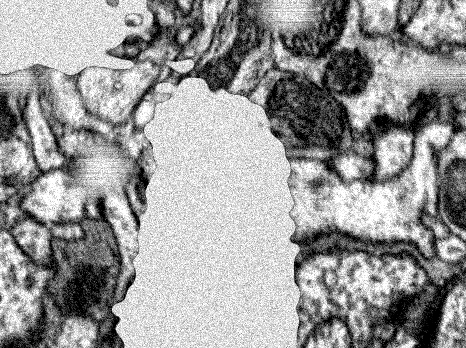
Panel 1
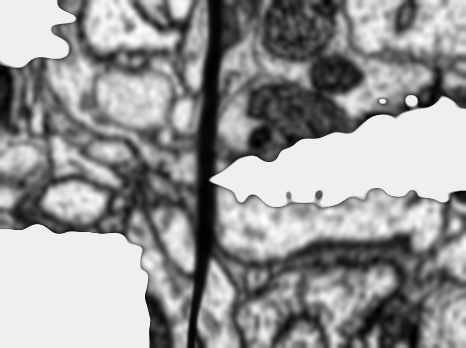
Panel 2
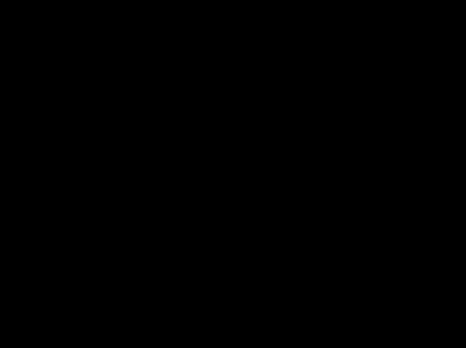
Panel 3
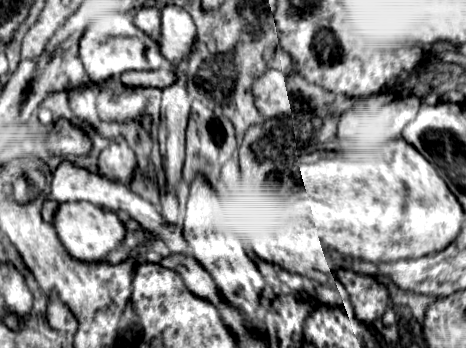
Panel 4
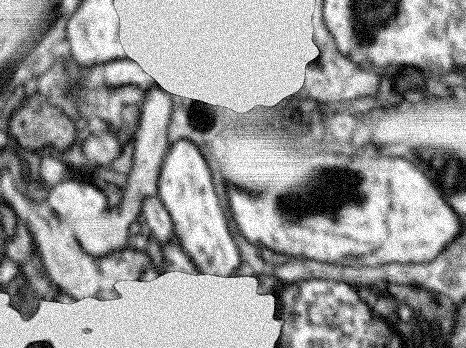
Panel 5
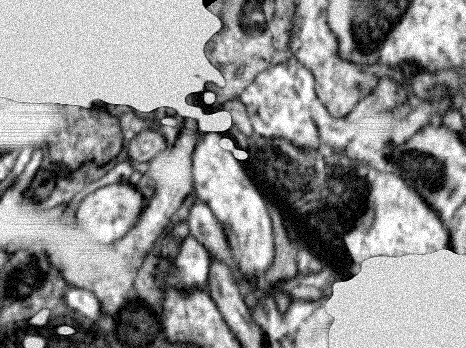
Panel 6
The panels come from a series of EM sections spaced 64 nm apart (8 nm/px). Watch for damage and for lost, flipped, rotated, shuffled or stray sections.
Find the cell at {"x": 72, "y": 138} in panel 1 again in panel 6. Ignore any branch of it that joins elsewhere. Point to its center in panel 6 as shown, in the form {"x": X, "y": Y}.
{"x": 147, "y": 145}

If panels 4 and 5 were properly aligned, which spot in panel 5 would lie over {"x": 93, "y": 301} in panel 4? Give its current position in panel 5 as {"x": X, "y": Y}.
{"x": 94, "y": 292}

